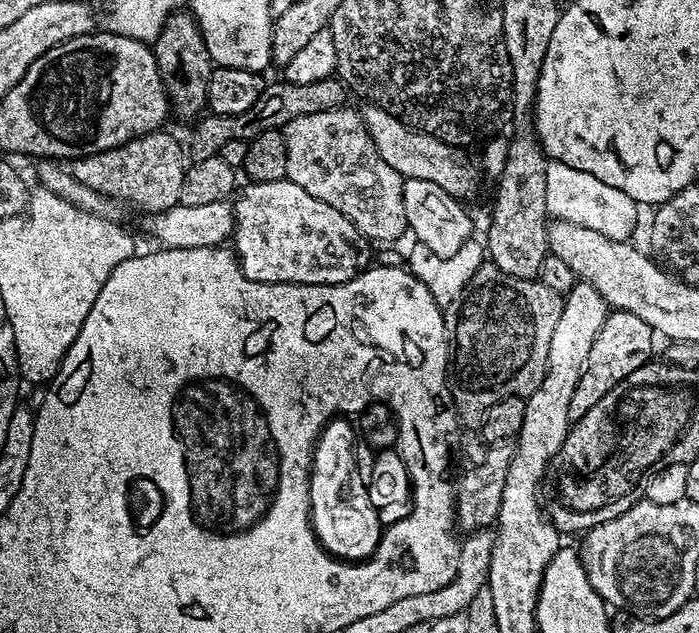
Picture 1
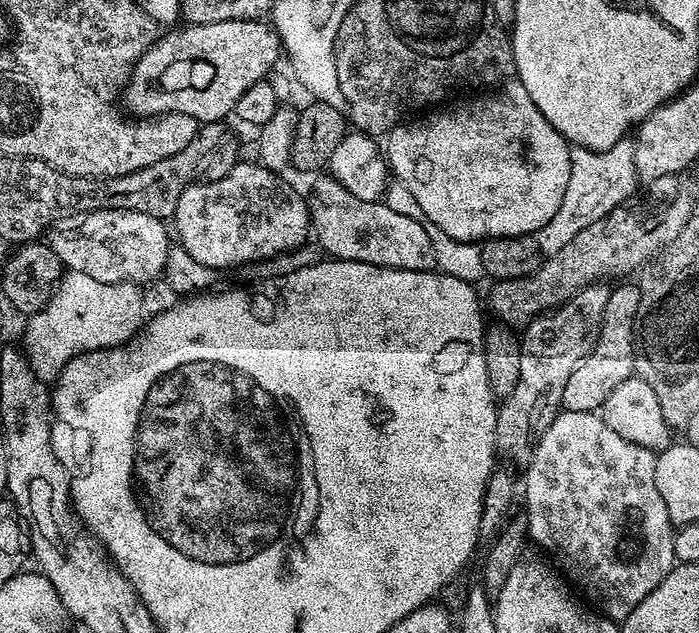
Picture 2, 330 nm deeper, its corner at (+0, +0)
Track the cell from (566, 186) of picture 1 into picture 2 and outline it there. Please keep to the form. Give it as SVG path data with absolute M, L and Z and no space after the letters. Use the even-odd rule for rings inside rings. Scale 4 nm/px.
M631 139L619 140L610 150L595 152L589 148L570 147L570 183L566 185L566 195L562 198L562 206L558 206L558 214L546 222L534 233L541 253L545 257L558 254L566 242L574 238L574 234L582 234L586 226L598 222L606 214L621 207L632 196L638 185L636 167L634 166L634 143Z

